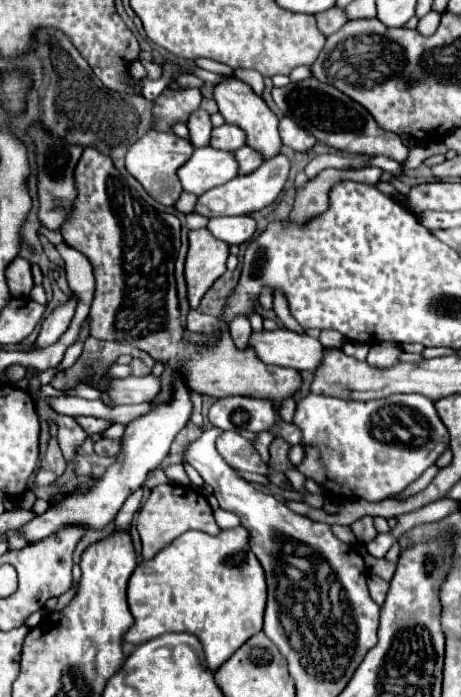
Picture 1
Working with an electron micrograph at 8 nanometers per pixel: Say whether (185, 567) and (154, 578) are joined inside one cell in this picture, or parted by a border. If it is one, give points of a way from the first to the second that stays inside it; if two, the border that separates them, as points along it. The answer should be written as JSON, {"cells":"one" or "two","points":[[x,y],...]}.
{"cells":"one","points":[[155,578]]}

